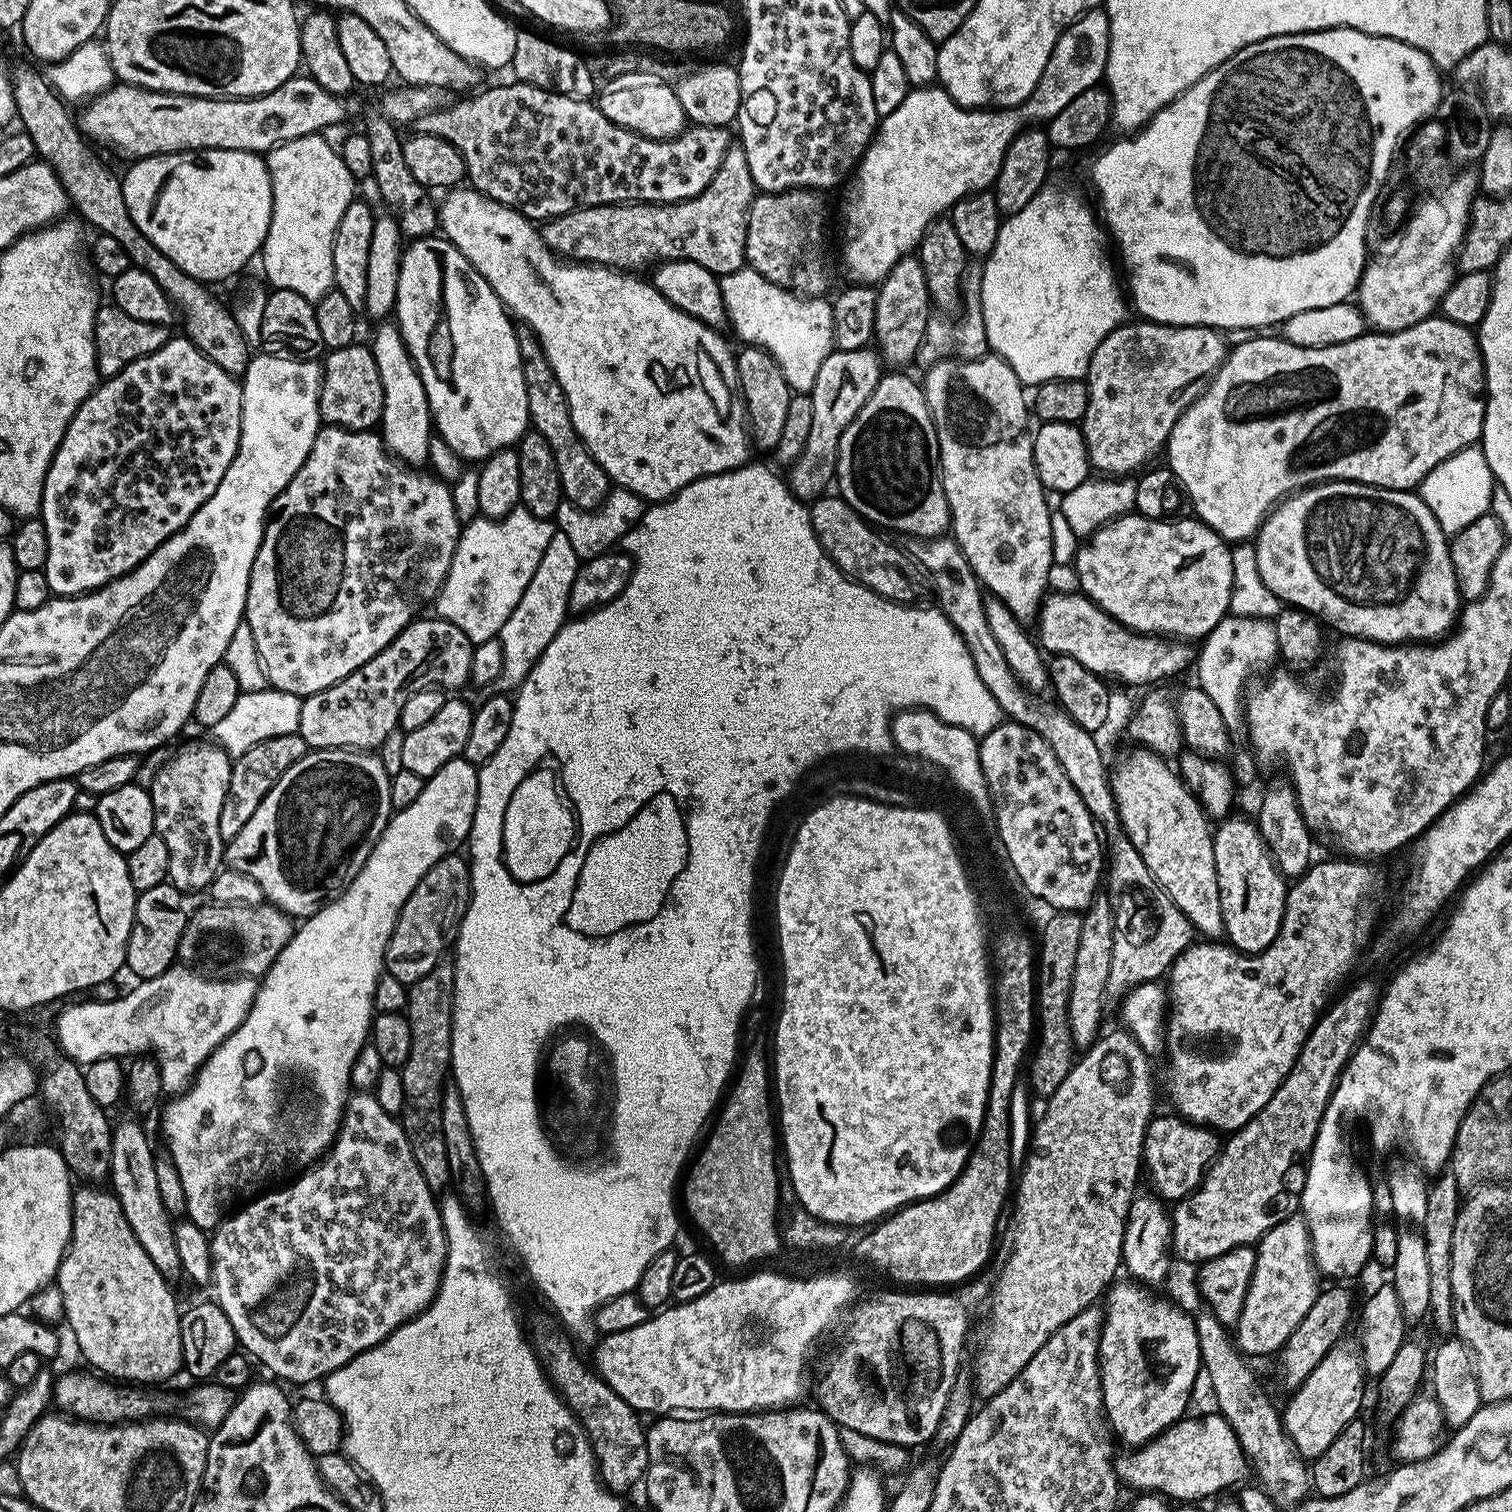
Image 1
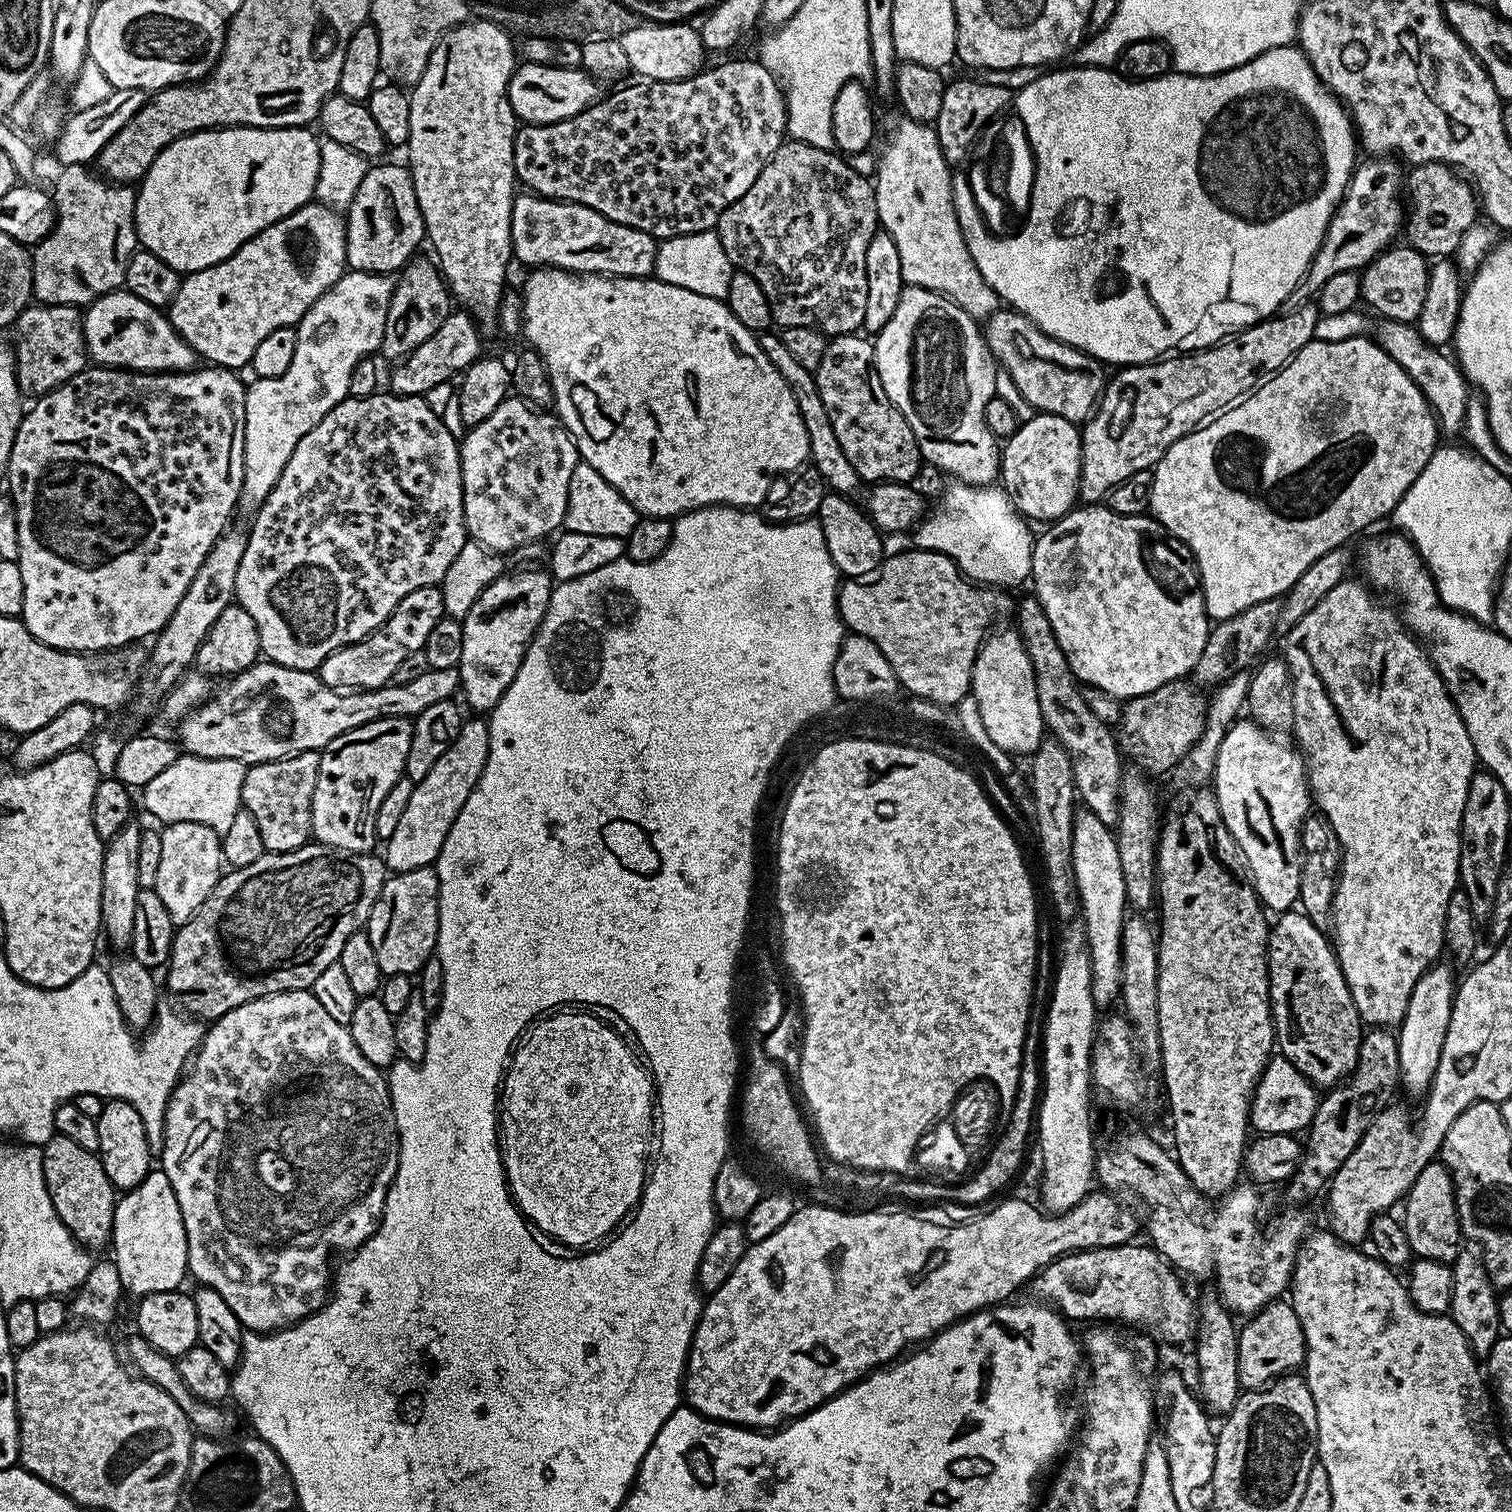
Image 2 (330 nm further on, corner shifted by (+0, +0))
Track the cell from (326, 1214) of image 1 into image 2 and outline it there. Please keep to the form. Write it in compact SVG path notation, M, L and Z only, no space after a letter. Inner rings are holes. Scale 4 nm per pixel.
M294 990L293 992L279 992L266 998L258 998L254 1002L246 1002L226 1014L222 1014L205 1031L204 1039L200 1042L200 1047L194 1053L194 1059L190 1067L181 1075L180 1083L172 1092L172 1097L168 1099L166 1114L164 1115L164 1146L158 1152L158 1164L164 1170L174 1188L174 1196L178 1200L178 1208L181 1210L182 1222L185 1224L186 1242L188 1243L188 1272L191 1279L197 1281L197 1285L205 1288L218 1290L222 1294L222 1299L226 1301L226 1306L234 1310L234 1314L239 1318L241 1325L249 1333L263 1334L265 1332L279 1332L282 1328L287 1328L290 1324L296 1324L299 1320L304 1320L307 1316L313 1316L321 1308L324 1301L330 1295L330 1268L328 1272L328 1259L332 1256L332 1251L351 1254L356 1249L362 1247L376 1232L376 1227L380 1225L380 1220L384 1217L384 1199L388 1193L388 1187L392 1184L392 1179L396 1177L398 1170L398 1154L400 1153L400 1135L396 1132L396 1119L392 1113L392 1098L388 1095L388 1082L385 1073L379 1067L372 1065L362 1056L362 1051L355 1045L354 1038L348 1033L345 1025L334 1022L330 1018L329 1012L322 1007L322 1002L310 990Z

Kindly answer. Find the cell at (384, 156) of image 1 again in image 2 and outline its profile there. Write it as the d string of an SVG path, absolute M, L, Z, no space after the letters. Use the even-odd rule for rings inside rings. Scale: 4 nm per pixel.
M423 254L408 261L398 273L390 298L390 306L386 310L386 330L380 343L379 351L391 362L399 362L414 351L438 326L442 326L449 312L453 311L454 300L448 285L437 265Z

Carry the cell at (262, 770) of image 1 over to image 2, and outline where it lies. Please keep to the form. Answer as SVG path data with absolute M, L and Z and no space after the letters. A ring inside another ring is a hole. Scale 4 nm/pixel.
M299 752L296 756L287 756L281 760L253 764L245 771L240 802L243 811L249 812L254 817L254 822L258 822L258 831L262 834L265 852L289 852L309 843L312 836L314 782L318 782L319 765L320 752Z

